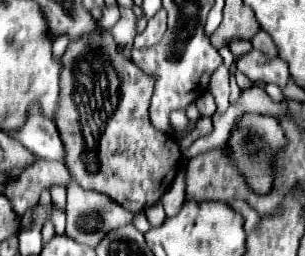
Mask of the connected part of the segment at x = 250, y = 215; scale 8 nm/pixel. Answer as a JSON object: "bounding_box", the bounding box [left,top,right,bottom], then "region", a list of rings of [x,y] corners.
{"bounding_box":[229,200,260,234],"region":[[[233,200],[229,204],[244,217],[244,229],[246,234],[249,234],[256,227],[260,219],[259,214],[243,200]]]}

